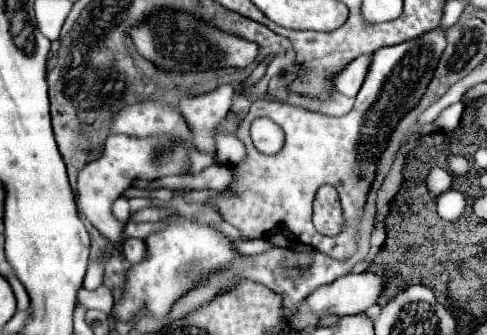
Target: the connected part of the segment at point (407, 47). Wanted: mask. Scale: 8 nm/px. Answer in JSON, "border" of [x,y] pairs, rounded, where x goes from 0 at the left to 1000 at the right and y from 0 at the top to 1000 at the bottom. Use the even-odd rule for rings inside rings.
{"border":[[[899,81],[899,87],[887,87],[887,93],[871,99],[867,110],[854,110],[850,122],[821,128],[817,140],[784,140],[780,152],[772,152],[764,164],[764,194],[760,194],[760,212],[752,224],[752,242],[747,242],[739,278],[731,284],[727,325],[706,349],[669,349],[669,343],[637,337],[637,331],[624,331],[616,319],[600,319],[600,313],[571,307],[571,301],[542,301],[542,296],[522,301],[513,331],[505,337],[505,349],[493,361],[493,373],[485,385],[485,409],[505,439],[505,469],[501,469],[501,481],[493,481],[480,499],[480,534],[468,552],[472,582],[468,588],[452,588],[452,582],[435,588],[423,606],[435,612],[456,642],[460,660],[480,672],[493,690],[497,713],[534,713],[559,678],[583,672],[600,690],[600,701],[616,725],[641,731],[645,743],[653,743],[657,755],[682,767],[682,773],[706,779],[706,773],[723,767],[731,755],[731,725],[735,725],[731,719],[735,713],[731,707],[735,701],[735,672],[731,666],[743,648],[752,588],[756,588],[764,540],[772,528],[776,475],[789,457],[789,445],[801,421],[801,403],[813,385],[821,349],[830,349],[830,337],[846,331],[846,319],[854,319],[862,307],[862,290],[871,284],[871,272],[875,272],[875,260],[887,236],[887,218],[895,212],[895,194],[903,182],[912,134],[916,134],[916,87]],[[526,349],[550,349],[579,379],[583,439],[567,463],[546,469],[542,457],[526,451],[526,439],[517,433],[509,385],[513,385],[513,361],[526,355]],[[669,546],[686,552],[694,564],[702,624],[706,624],[706,654],[710,654],[706,690],[690,707],[665,707],[641,672],[641,600],[645,600],[645,582],[649,582],[653,558],[669,552]]]}

